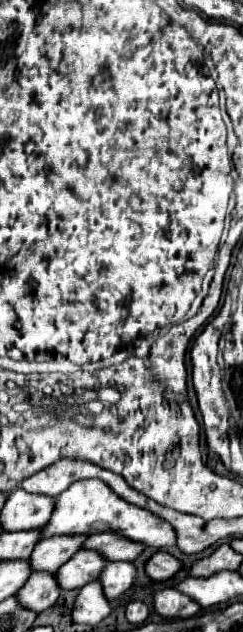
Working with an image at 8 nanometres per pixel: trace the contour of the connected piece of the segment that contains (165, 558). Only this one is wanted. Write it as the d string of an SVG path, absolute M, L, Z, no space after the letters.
M156 552L148 564L146 564L146 574L152 578L152 580L158 580L158 582L164 582L164 580L170 580L174 578L180 570L184 568L182 560L166 554L166 552Z

